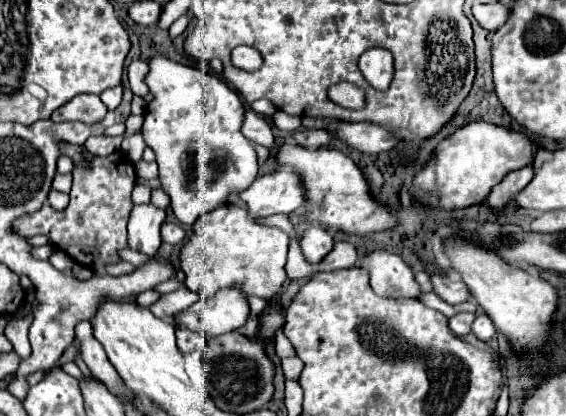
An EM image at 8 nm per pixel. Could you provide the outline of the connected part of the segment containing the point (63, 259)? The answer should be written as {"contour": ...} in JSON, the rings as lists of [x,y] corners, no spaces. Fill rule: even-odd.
{"contour":[[[54,252],[54,256],[50,258],[50,262],[52,262],[52,266],[56,266],[58,270],[72,270],[72,266],[74,266],[72,258],[70,258],[68,254],[62,254],[62,252]]]}

